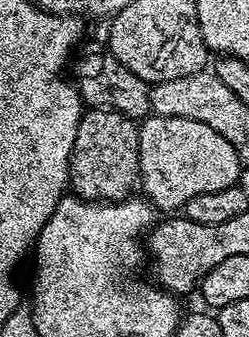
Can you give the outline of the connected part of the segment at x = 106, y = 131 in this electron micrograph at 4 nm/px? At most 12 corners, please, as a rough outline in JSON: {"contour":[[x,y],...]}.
{"contour":[[93,106],[82,115],[68,187],[116,202],[141,178],[139,128]]}

